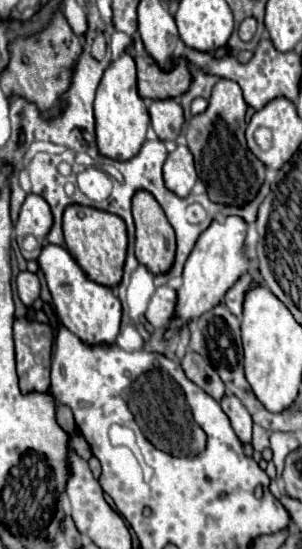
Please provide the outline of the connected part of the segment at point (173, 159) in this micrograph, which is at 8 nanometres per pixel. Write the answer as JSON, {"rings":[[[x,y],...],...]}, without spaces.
{"rings":[[[178,145],[174,153],[168,155],[164,163],[164,183],[170,191],[174,191],[178,197],[186,197],[198,175],[194,169],[194,157],[186,145]]]}

